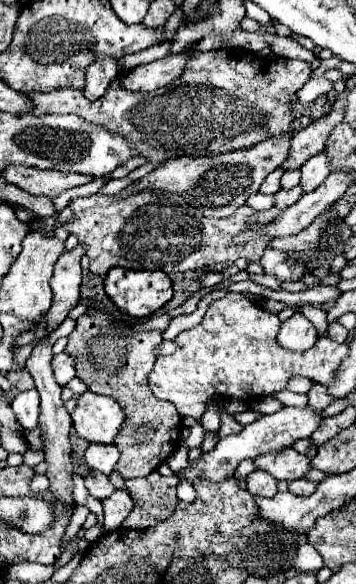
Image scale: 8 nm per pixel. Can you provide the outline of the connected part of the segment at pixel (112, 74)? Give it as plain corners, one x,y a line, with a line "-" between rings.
104,58
104,60
96,60
90,64
88,72
86,72
86,88
84,94
90,100
98,100
102,98
102,94
106,94
110,82
114,82
118,78
118,62
114,58

